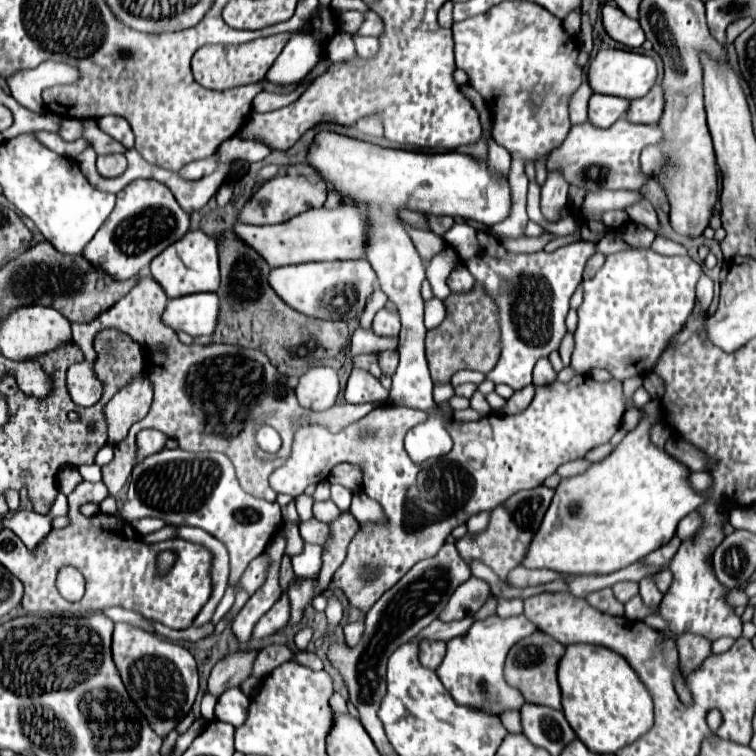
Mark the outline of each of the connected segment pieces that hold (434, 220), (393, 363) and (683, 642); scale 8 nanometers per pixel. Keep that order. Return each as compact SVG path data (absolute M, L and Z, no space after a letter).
M426 215L426 219L428 219L428 227L436 235L444 235L452 227L452 223L454 223L454 219L446 217L446 215Z
M382 351L378 355L378 365L380 365L382 373L388 375L388 377L392 377L394 371L396 371L396 367L398 367L398 359L400 359L398 351Z
M682 635L678 639L678 655L680 655L680 671L688 677L702 661L710 655L710 641L700 635Z

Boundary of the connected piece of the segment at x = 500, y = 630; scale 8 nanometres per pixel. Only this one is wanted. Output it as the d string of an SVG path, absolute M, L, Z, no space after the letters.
M492 615L484 621L474 621L468 633L450 639L446 645L446 657L442 665L436 669L442 685L448 689L452 699L458 705L476 707L490 715L502 715L508 709L520 709L524 705L524 697L516 687L510 687L504 679L504 661L514 643L532 635L536 631L534 623L526 619L526 615L516 615L502 619Z

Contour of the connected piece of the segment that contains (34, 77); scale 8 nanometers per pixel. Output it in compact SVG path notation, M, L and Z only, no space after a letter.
M46 61L36 69L22 69L8 77L8 87L12 91L12 97L26 109L34 113L44 113L44 103L40 99L40 93L46 87L52 85L64 85L78 81L78 69L66 65L66 63L54 63Z

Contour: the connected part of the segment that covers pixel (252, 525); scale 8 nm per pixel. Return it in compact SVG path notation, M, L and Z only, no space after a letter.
M162 449L132 469L122 509L114 513L124 521L156 517L166 525L200 527L222 541L230 553L230 579L238 579L252 559L264 553L272 535L282 527L280 505L242 491L232 461L224 453L190 453Z

